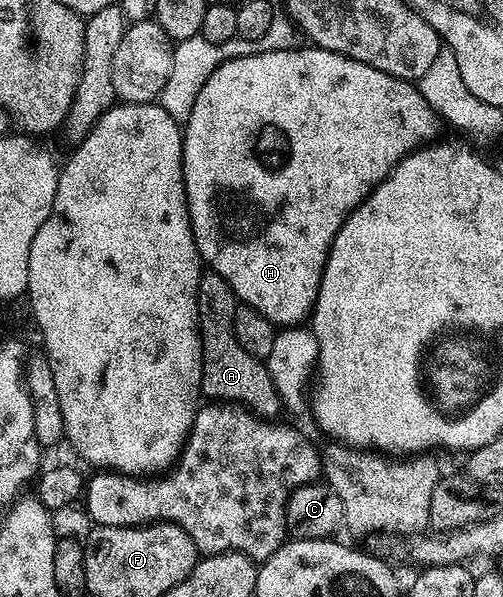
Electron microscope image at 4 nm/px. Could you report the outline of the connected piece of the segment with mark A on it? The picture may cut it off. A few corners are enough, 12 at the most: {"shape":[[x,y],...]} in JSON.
{"shape":[[201,274],[201,396],[282,412],[266,362],[235,337],[235,291]]}

